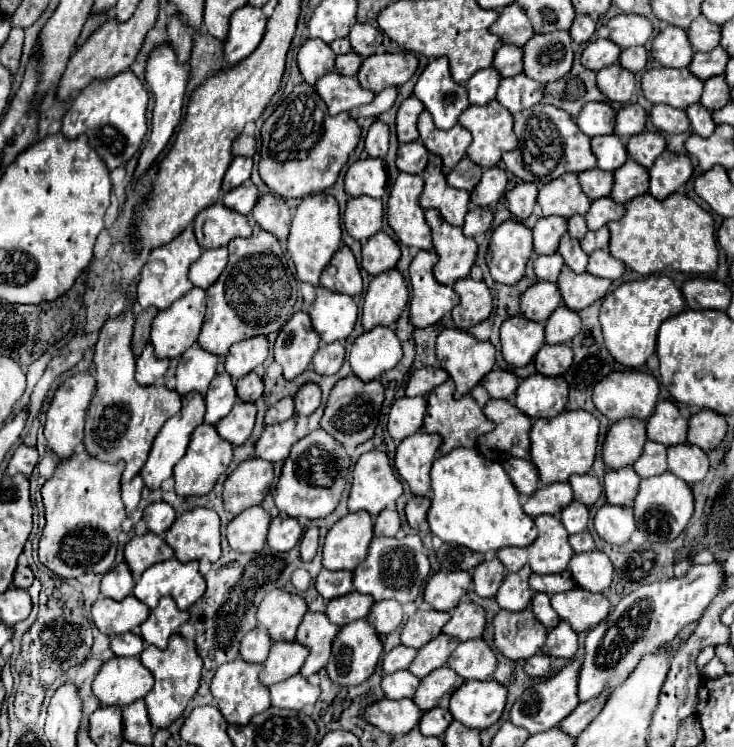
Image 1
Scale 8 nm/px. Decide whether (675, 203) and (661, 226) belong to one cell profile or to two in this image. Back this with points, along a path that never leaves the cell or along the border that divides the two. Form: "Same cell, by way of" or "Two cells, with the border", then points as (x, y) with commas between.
Same cell, by way of (666, 214)

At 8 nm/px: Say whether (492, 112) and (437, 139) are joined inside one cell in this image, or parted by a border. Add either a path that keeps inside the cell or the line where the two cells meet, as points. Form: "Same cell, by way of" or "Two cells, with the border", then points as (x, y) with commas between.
Two cells, with the border (458, 123), (464, 126), (472, 135), (472, 141), (466, 150), (466, 155)

